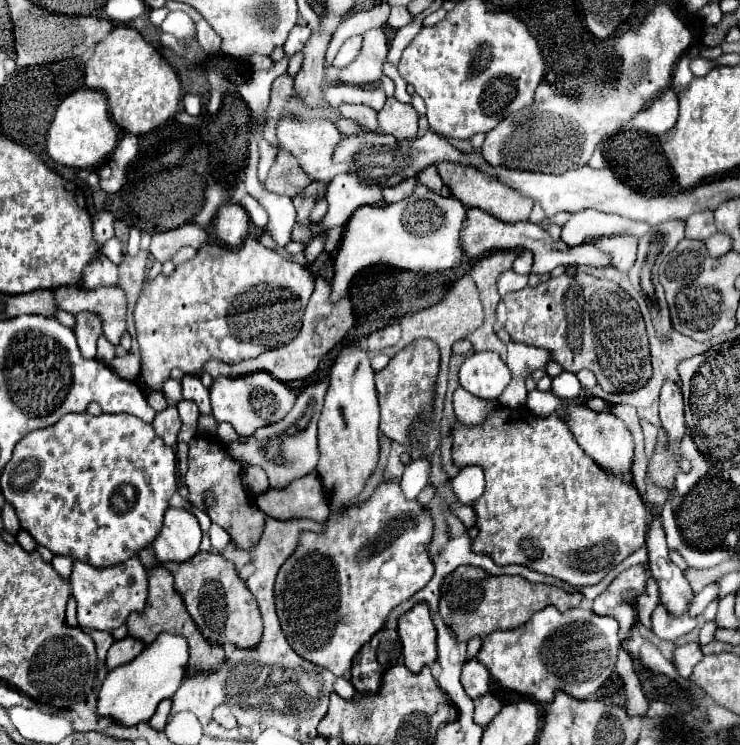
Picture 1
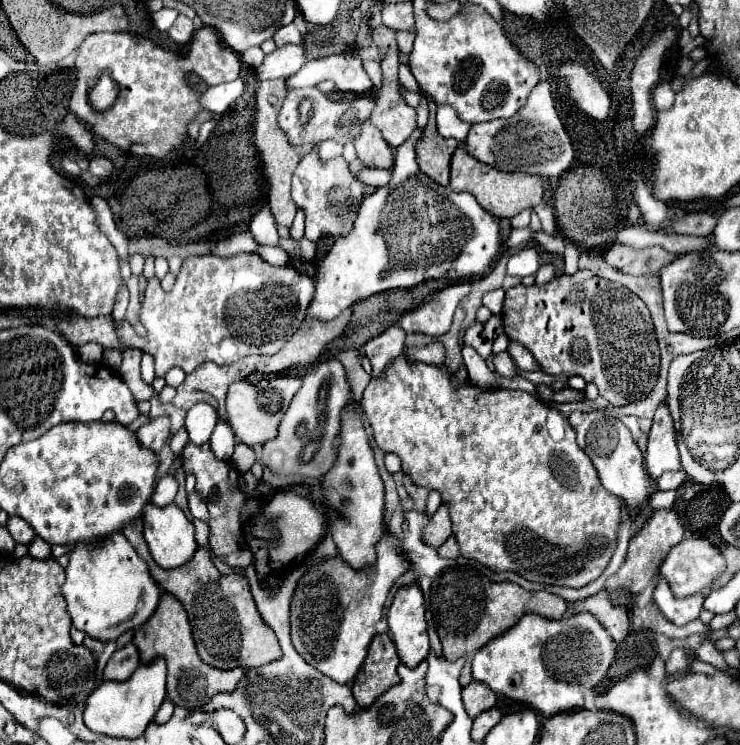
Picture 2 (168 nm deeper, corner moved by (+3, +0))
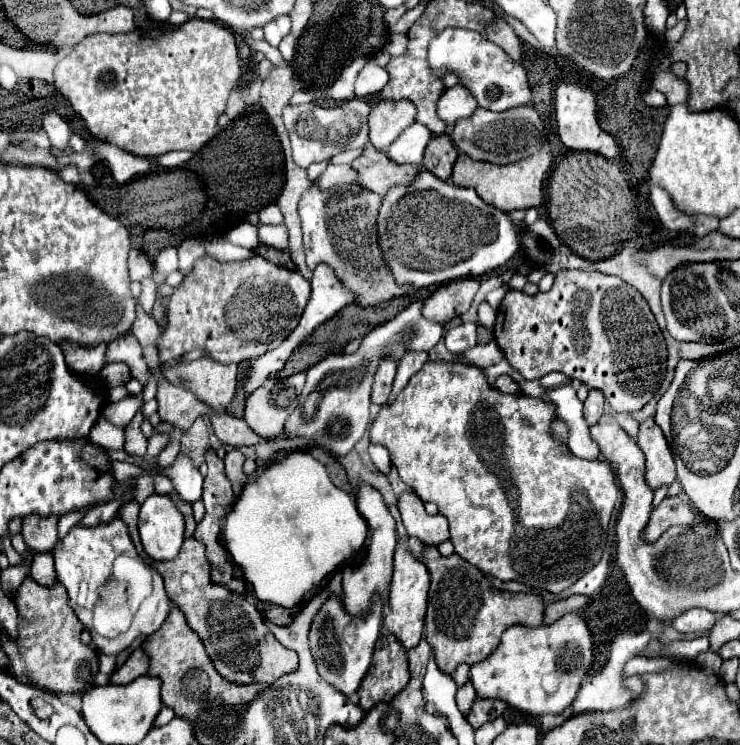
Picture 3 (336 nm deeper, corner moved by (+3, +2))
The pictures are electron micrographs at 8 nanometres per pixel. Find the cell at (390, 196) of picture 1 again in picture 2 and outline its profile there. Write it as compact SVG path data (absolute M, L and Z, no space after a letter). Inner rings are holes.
M369 169L369 171L361 171L359 179L371 187L385 187L385 185L389 185L391 175L393 173L387 169Z

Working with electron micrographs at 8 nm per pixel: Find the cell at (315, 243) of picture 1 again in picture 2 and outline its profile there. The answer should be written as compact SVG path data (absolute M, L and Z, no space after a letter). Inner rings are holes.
M261 247L257 253L271 265L289 265L289 253L281 247Z

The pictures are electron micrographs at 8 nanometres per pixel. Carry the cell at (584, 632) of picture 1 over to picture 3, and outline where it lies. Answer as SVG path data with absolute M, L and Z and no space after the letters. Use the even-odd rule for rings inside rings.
M567 613L551 625L509 627L501 645L483 661L471 665L471 683L479 697L501 699L511 707L541 717L565 711L593 663L591 633L577 613Z

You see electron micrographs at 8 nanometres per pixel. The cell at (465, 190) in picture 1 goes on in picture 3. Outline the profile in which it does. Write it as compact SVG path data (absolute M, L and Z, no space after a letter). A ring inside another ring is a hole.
M541 149L539 153L525 157L521 161L509 163L509 165L493 165L487 161L473 161L469 155L459 155L457 163L453 167L453 183L459 187L473 187L479 191L481 199L487 199L493 207L499 207L501 211L509 213L515 209L529 209L539 207L543 203L543 179L553 163L553 153L547 149Z

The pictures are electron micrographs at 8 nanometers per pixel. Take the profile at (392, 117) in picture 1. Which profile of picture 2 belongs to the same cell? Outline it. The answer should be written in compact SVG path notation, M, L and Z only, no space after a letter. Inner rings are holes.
M385 25L373 29L373 39L377 43L377 47L385 49L385 59L381 61L381 69L383 69L383 87L379 91L379 97L377 97L377 105L371 113L371 123L383 133L383 139L391 145L391 147L399 147L403 141L407 141L411 137L411 133L415 131L417 127L417 121L415 121L415 109L409 107L401 95L399 95L399 83L397 83L397 67L399 67L399 51L397 51L397 29L389 29Z

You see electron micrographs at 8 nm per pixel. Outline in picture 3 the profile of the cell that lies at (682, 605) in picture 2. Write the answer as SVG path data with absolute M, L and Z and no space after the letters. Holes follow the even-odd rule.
M691 609L679 615L671 625L681 633L707 633L717 623L719 615L707 611L707 609Z

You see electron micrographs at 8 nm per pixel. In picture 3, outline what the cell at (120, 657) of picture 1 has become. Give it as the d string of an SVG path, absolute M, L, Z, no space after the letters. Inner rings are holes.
M135 649L131 653L131 657L127 659L127 663L111 675L111 683L127 685L127 683L131 683L137 677L147 675L147 669L149 669L149 657L147 657L147 653L143 649Z

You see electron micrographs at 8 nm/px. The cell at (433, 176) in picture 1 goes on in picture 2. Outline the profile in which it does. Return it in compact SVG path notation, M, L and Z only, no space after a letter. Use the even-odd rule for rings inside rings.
M429 113L429 123L423 131L423 139L417 143L419 169L439 185L449 185L449 159L457 149L455 139L443 139L435 129L435 113Z

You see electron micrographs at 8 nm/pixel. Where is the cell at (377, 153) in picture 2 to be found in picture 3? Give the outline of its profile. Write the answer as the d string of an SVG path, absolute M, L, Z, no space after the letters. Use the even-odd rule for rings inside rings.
M367 143L361 157L357 157L351 167L357 171L357 185L377 195L385 195L395 185L411 185L423 165L407 165L395 167L395 163L387 163L387 157L381 151L375 151L371 143Z

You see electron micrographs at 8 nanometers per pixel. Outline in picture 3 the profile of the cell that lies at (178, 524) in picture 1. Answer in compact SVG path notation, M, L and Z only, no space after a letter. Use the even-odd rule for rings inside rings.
M155 493L145 499L139 515L139 535L143 549L151 559L173 559L181 549L183 531L183 515L171 497Z

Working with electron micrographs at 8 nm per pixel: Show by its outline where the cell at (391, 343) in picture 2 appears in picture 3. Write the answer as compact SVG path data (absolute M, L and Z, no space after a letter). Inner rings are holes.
M383 359L383 363L379 365L379 371L375 375L375 383L373 383L373 403L383 405L387 401L393 379L395 379L395 371L397 371L397 363L391 359Z

